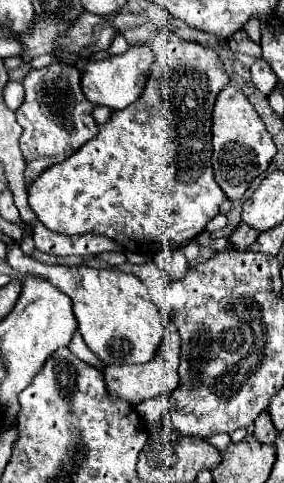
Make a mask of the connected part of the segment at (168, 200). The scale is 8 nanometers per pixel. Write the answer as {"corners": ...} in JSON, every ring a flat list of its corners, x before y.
{"corners":[[166,29,154,31,146,43,156,51,156,63,152,65,140,101,122,111,112,111,94,139,84,143,66,161,48,167,34,179,28,185,28,199,36,217,54,233,104,235,116,241,124,251,154,257,160,251,180,249,198,237,208,221,220,213,220,203,228,199,214,181,210,165,210,115,216,95,228,85,228,75,212,49,182,41]]}

